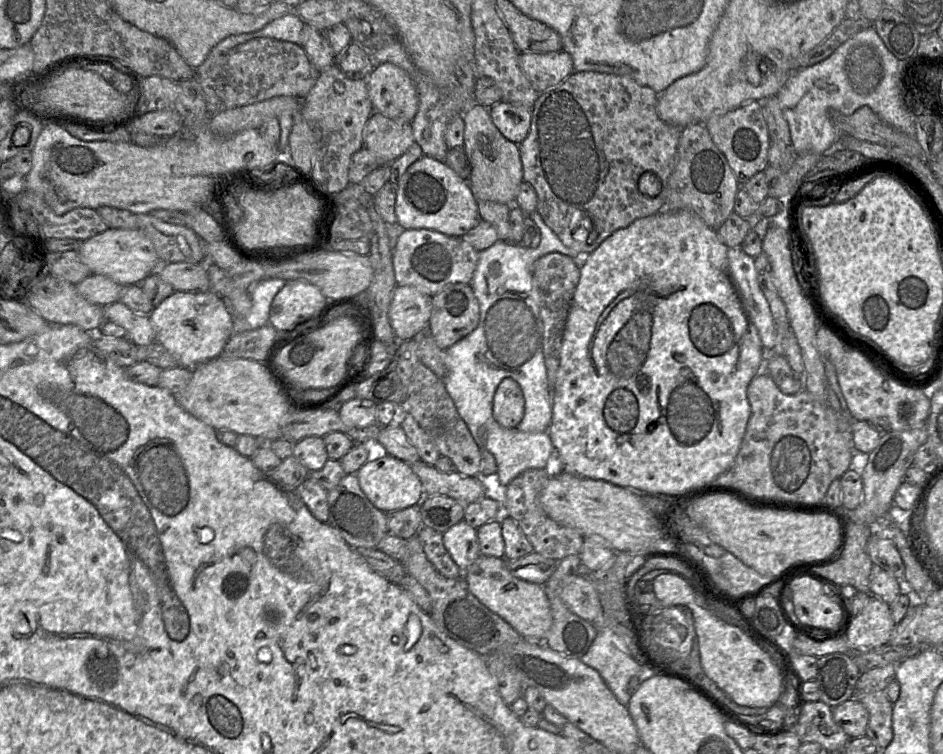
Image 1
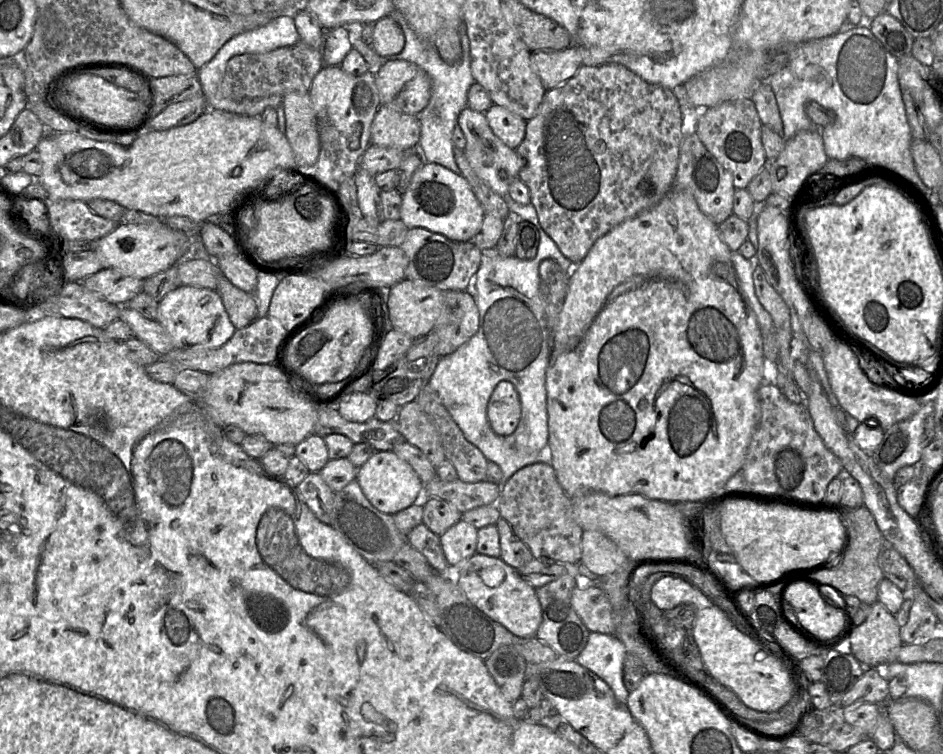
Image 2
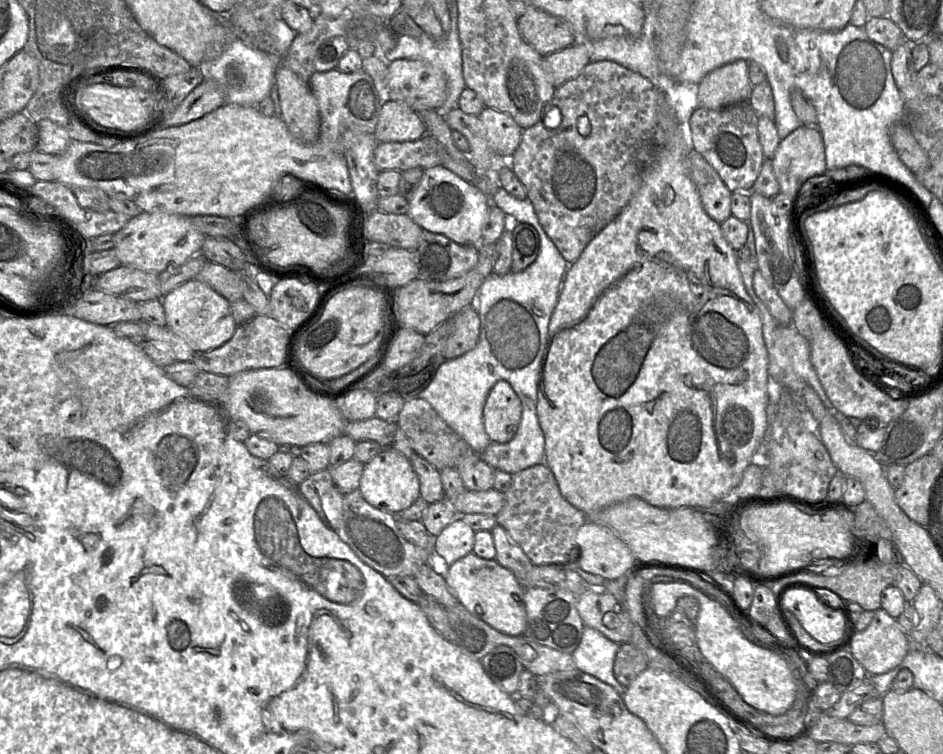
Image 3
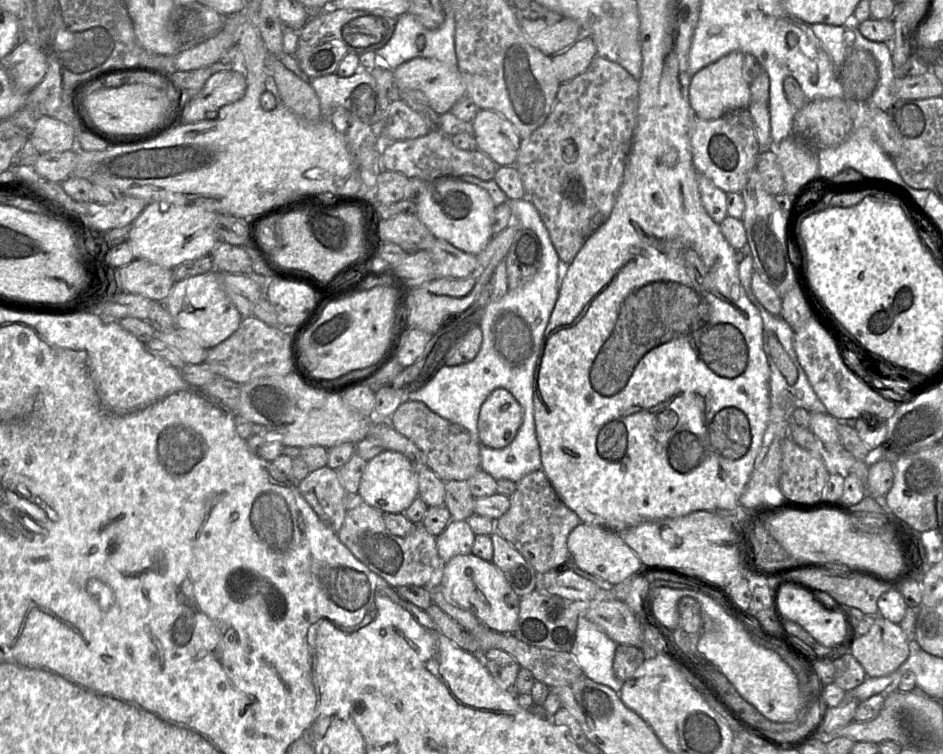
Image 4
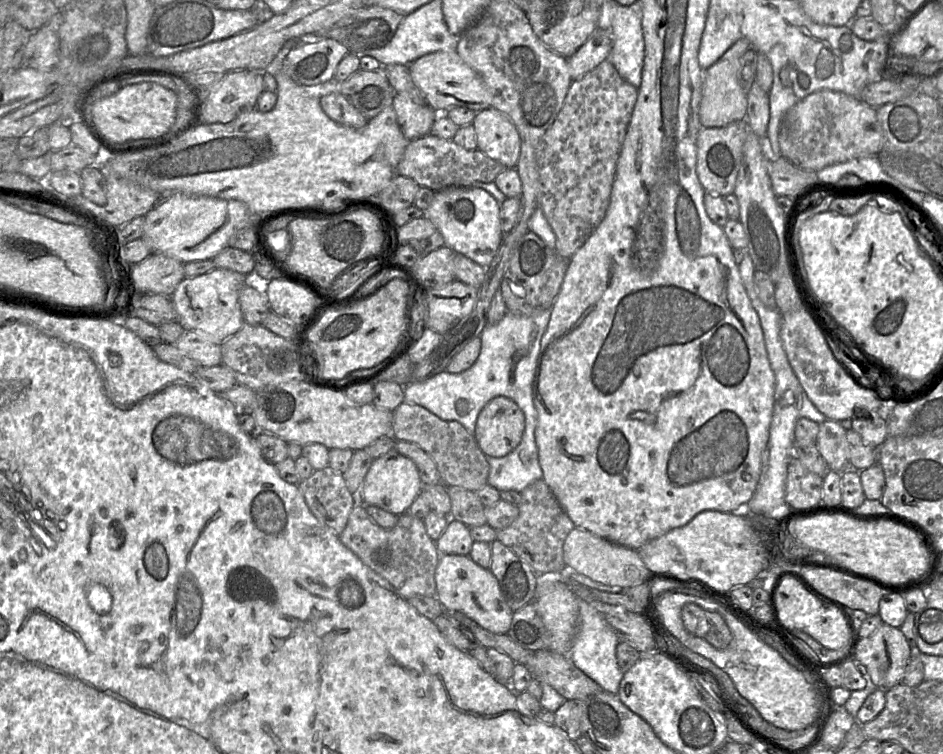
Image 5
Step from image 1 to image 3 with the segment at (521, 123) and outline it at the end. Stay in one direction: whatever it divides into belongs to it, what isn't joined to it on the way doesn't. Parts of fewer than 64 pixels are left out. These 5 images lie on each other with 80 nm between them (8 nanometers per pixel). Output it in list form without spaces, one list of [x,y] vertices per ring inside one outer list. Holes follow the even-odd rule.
[[[485,107],[478,115],[489,145],[504,158],[510,159],[518,148],[523,129],[508,114]]]

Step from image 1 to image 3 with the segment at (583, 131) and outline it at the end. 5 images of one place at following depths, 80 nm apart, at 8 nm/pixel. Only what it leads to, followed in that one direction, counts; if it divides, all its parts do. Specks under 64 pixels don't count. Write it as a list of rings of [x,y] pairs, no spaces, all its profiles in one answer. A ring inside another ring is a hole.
[[[613,61],[590,62],[575,78],[556,87],[554,95],[533,126],[523,129],[521,142],[509,159],[509,164],[526,190],[526,198],[532,203],[538,220],[546,234],[568,263],[574,263],[589,242],[628,204],[638,190],[645,168],[654,160],[660,144],[667,143],[678,125],[676,113],[667,102],[666,95],[649,79]]]

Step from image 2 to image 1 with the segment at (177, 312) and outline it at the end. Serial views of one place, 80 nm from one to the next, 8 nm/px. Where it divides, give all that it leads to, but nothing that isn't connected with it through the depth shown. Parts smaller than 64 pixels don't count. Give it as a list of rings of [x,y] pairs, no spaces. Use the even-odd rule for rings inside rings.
[[[211,290],[174,291],[149,314],[156,341],[168,350],[181,367],[197,365],[218,358],[233,334],[233,318],[223,299]]]

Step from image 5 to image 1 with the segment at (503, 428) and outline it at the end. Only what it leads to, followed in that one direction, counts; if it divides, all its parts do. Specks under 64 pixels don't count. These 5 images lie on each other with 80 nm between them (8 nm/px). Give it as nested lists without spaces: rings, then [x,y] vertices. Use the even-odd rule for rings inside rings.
[[[504,378],[498,385],[492,402],[495,421],[507,429],[518,427],[524,415],[524,397],[517,382]]]

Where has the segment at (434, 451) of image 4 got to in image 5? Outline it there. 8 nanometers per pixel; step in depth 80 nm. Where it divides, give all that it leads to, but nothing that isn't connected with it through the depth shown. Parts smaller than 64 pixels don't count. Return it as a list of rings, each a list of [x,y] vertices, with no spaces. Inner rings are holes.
[[[401,403],[393,411],[391,436],[397,441],[414,443],[430,455],[445,486],[458,486],[477,492],[487,484],[487,457],[479,448],[474,435],[460,423],[442,420],[420,405]]]

